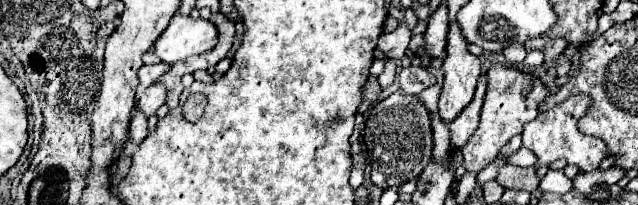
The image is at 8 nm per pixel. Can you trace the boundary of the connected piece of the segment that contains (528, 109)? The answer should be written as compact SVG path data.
M494 64L488 68L488 90L486 100L480 114L480 126L476 134L468 140L468 144L462 148L462 164L470 172L480 172L484 166L488 166L500 152L500 148L516 134L522 132L522 126L530 120L534 120L540 112L538 106L544 98L548 98L548 88L540 82L540 78L534 78L532 74L524 74L512 66Z

